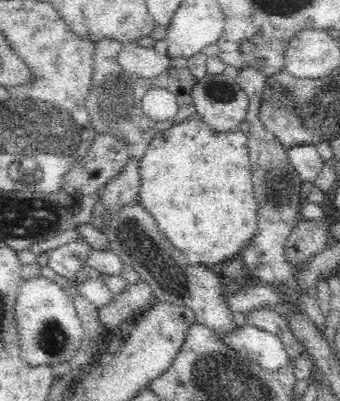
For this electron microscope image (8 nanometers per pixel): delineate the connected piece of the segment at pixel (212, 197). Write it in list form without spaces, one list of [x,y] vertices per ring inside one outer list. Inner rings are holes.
[[[201,117],[190,118],[167,129],[157,131],[156,135],[149,141],[148,149],[138,163],[140,173],[140,190],[138,202],[155,218],[157,228],[161,230],[167,239],[189,260],[191,265],[206,265],[216,268],[218,264],[228,259],[240,256],[241,252],[253,235],[258,231],[258,203],[254,196],[254,183],[252,182],[252,171],[250,164],[250,153],[248,148],[248,134],[241,130],[225,131],[215,133],[209,125],[204,123]]]

